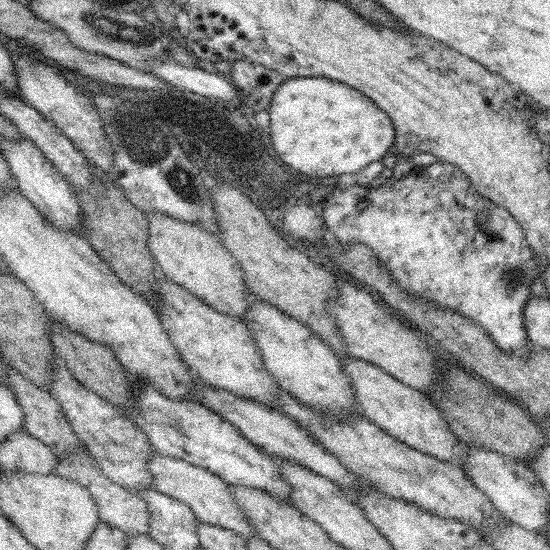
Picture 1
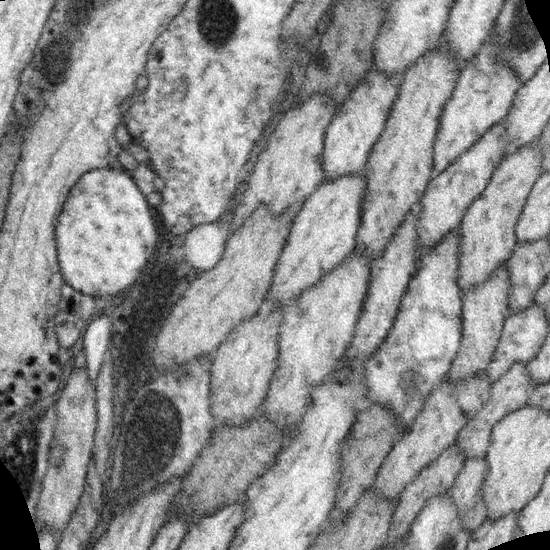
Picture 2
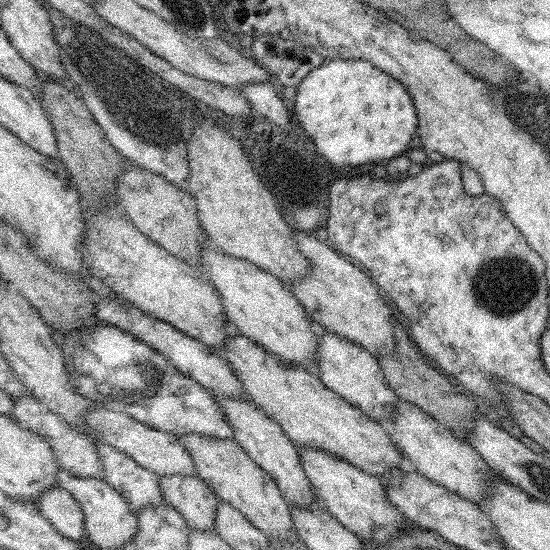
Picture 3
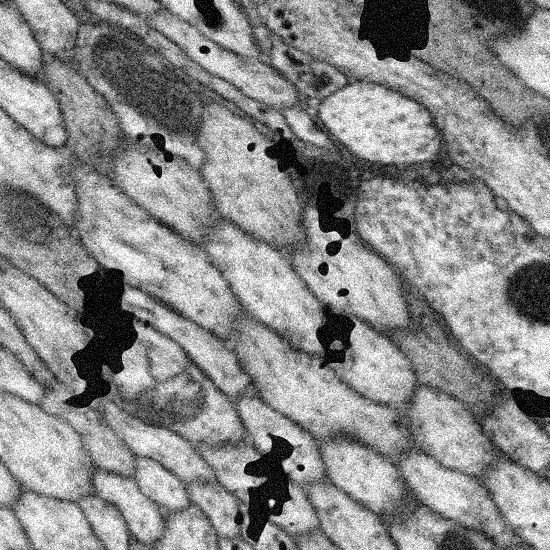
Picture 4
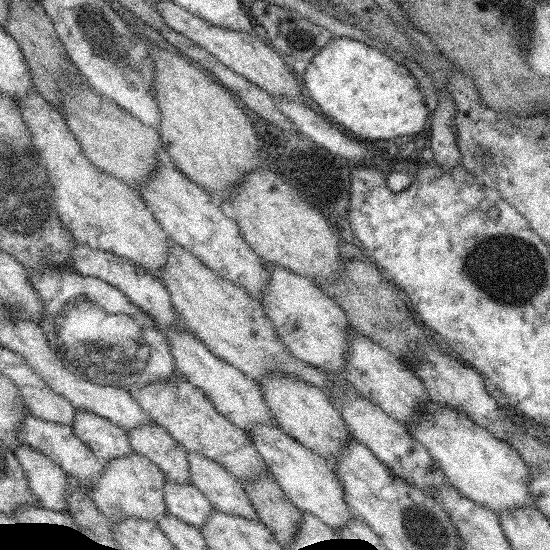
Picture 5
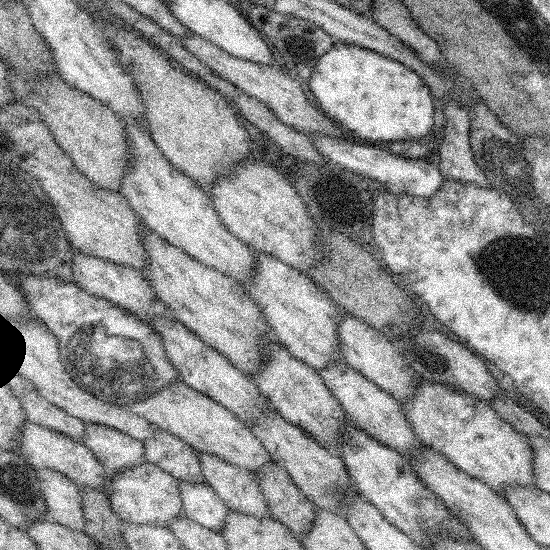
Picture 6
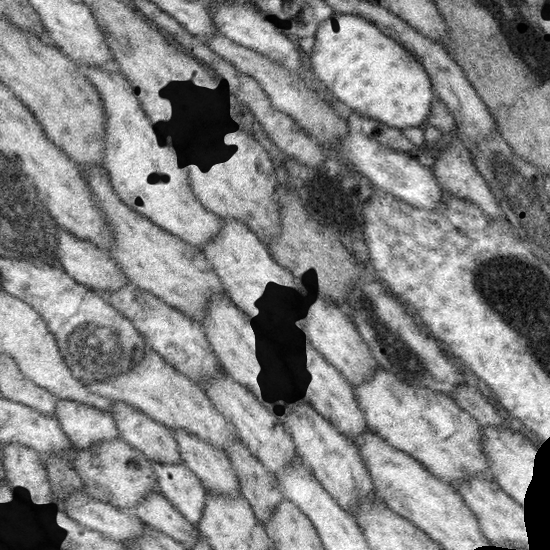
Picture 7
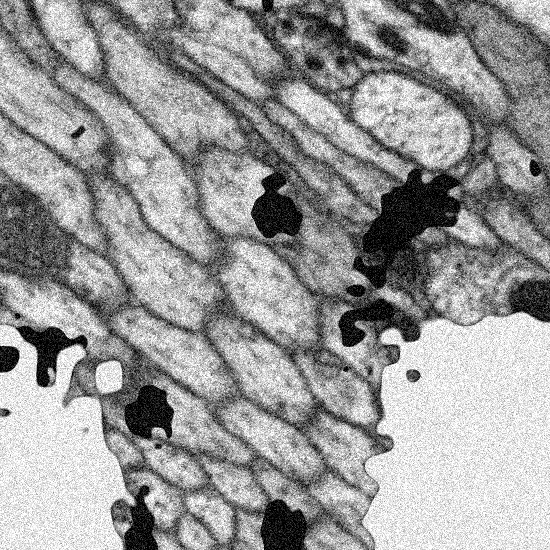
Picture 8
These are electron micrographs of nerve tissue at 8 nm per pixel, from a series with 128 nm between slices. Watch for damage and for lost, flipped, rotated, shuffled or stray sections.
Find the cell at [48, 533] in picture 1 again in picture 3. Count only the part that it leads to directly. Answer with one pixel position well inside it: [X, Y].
[0, 452]

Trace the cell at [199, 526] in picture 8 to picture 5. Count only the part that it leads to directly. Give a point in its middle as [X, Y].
[189, 540]

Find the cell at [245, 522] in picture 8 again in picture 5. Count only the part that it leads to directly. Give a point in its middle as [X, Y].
[247, 549]

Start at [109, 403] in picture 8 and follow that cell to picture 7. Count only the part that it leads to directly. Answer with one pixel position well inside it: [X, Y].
[154, 385]

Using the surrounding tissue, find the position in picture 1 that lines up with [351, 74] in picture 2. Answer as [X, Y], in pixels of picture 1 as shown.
[431, 397]

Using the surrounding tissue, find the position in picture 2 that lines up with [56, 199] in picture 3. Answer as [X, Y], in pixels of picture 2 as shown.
[265, 509]

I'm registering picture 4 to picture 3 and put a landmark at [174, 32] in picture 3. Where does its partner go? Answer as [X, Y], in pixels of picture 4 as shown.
[196, 30]

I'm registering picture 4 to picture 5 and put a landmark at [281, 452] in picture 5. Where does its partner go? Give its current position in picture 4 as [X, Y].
[316, 486]

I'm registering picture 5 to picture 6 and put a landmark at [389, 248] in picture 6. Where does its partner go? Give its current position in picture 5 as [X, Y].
[379, 243]

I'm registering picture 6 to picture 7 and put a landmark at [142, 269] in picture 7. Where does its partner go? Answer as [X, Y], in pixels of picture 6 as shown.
[151, 277]

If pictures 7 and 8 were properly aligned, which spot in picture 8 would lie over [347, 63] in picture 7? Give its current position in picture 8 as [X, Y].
[380, 120]

